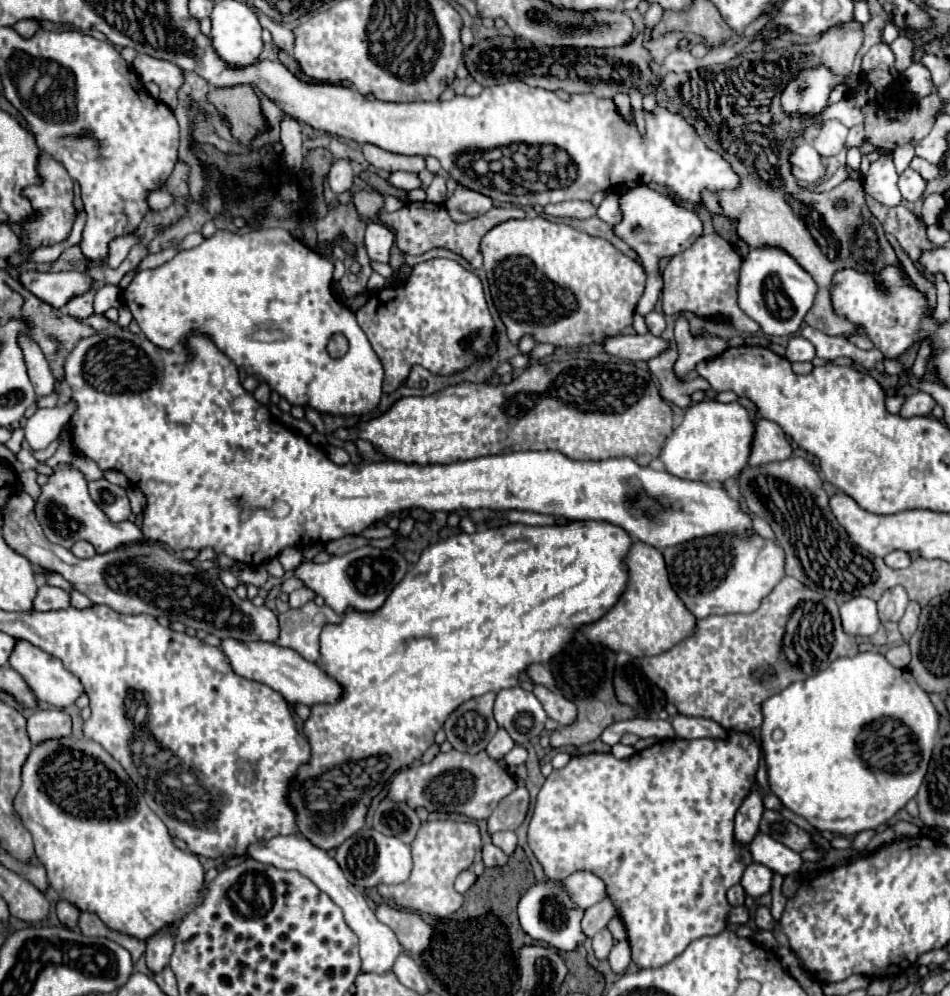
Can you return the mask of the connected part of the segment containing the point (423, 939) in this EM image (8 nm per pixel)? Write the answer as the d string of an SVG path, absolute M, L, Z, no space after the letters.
M386 903L376 905L374 913L384 925L388 925L396 933L400 945L406 951L422 955L424 949L428 949L428 945L432 943L432 925L426 923L418 913L396 909Z

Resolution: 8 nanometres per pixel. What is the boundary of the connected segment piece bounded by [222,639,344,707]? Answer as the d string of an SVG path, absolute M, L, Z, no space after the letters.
M224 639L222 651L228 655L232 669L238 675L258 681L258 683L266 683L268 687L278 691L290 705L294 705L294 703L302 703L308 707L330 705L330 703L340 701L340 693L344 693L344 689L340 689L340 685L336 685L336 681L332 681L332 677L328 677L328 673L324 673L324 669L320 669L320 665L304 661L304 657L300 657L292 649L284 649L280 645L272 645L272 643L264 643L264 641L244 643L244 641Z

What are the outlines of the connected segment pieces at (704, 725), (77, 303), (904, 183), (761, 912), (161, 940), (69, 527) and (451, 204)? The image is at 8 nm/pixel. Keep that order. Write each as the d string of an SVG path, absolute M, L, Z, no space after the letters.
M678 713L676 717L672 717L672 727L676 731L676 737L682 739L696 739L696 737L726 737L726 731L704 717L688 717Z
M90 289L88 293L82 293L80 297L72 297L72 301L68 301L66 309L72 317L82 319L82 317L90 317L94 313L94 291Z
M906 169L902 175L900 175L900 181L898 181L898 187L900 187L900 193L906 201L914 203L918 201L924 191L926 191L926 181L922 179L920 173L916 173L914 169Z
M765 906L757 907L754 919L758 928L774 932L775 921L771 915L769 908Z
M168 927L146 941L146 965L152 975L160 973L160 969L168 965L174 949L174 931L174 927Z
M58 463L52 469L52 475L48 475L46 485L40 487L40 495L34 503L34 513L46 539L66 549L70 549L76 541L88 541L94 545L96 553L106 553L116 549L118 545L142 539L142 531L134 523L114 523L100 511L100 507L92 501L88 493L86 477L70 463Z
M458 185L446 201L446 209L454 221L468 221L472 217L484 215L492 207L494 203L490 197L476 193L472 189L464 189L464 185Z

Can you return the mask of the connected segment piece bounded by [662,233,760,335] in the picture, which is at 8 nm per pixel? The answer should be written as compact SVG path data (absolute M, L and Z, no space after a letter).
M702 235L690 249L678 253L668 259L664 269L664 289L662 289L662 309L666 315L678 311L690 311L698 317L724 315L728 317L740 333L754 335L760 331L760 325L752 321L736 303L736 287L738 287L738 271L740 271L740 255L732 243L722 239L720 235Z

